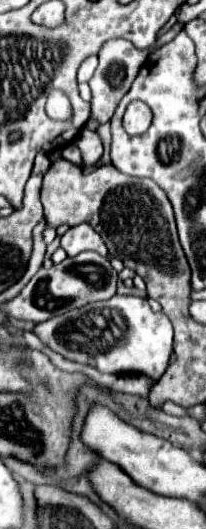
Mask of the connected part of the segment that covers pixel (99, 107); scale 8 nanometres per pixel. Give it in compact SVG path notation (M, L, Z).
M176 23L168 32L160 35L157 39L156 45L150 49L136 49L130 41L126 39L110 39L98 53L100 65L94 73L94 77L90 79L90 89L92 89L92 113L90 119L98 121L98 125L104 125L110 121L110 117L116 111L116 105L122 101L122 97L128 93L128 89L132 87L140 65L148 59L148 55L170 42L174 37L184 28L181 23Z

